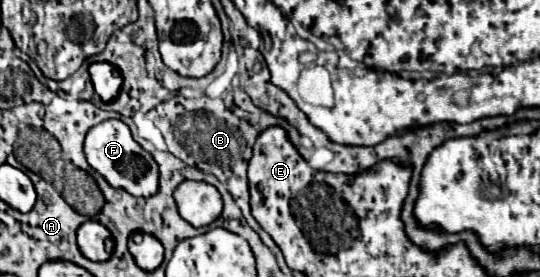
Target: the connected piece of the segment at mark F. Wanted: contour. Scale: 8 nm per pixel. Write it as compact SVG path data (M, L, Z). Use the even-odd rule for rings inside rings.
M107 119L89 129L85 139L85 157L89 165L107 179L115 189L125 189L135 197L151 197L159 189L159 165L155 159L131 137L129 127L119 119Z

